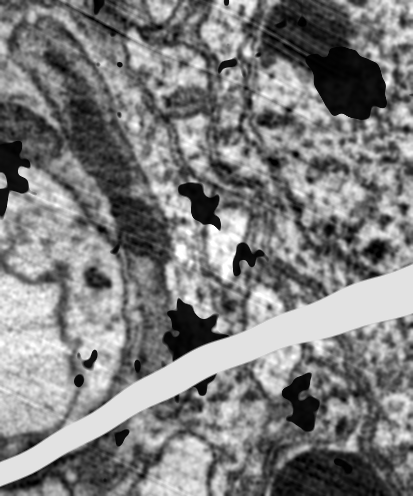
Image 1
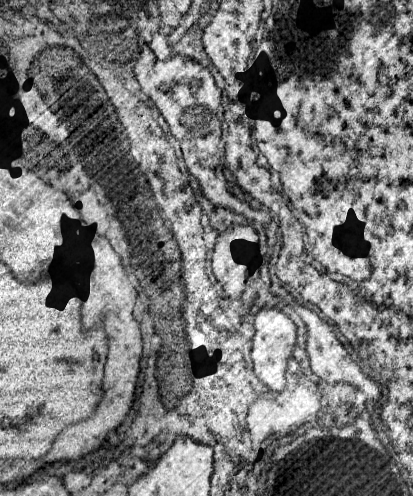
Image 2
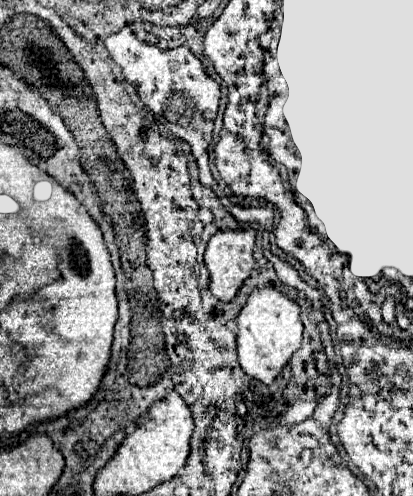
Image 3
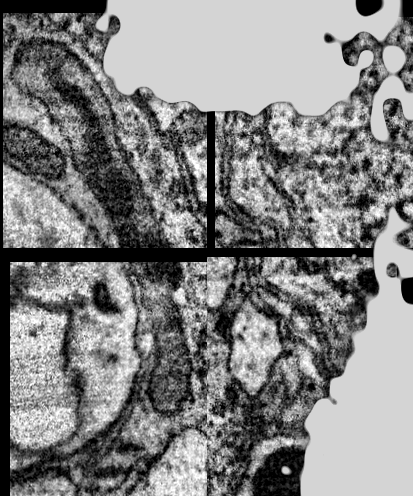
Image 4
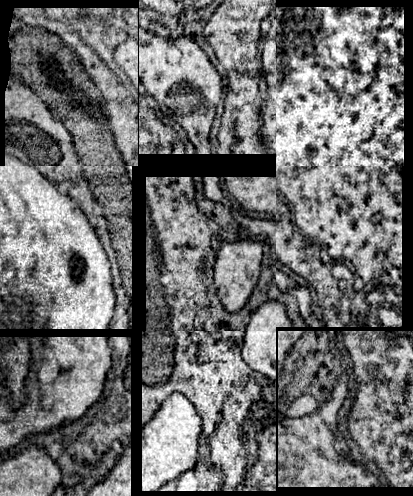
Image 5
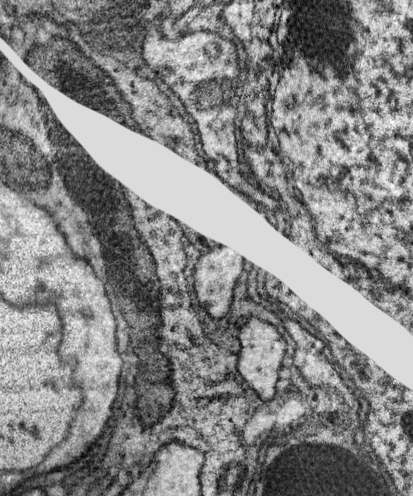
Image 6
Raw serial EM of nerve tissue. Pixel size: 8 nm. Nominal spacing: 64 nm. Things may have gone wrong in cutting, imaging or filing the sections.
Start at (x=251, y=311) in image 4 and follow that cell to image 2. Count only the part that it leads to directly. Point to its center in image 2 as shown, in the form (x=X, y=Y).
(x=275, y=339)

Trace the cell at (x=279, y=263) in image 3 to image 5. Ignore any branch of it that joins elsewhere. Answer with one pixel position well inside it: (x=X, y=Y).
(x=281, y=280)

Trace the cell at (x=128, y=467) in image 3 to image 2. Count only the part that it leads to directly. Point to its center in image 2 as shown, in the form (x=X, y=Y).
(x=175, y=491)

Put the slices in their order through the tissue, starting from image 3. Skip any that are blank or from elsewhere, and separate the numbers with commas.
3, 5, 4, 1, 6, 2

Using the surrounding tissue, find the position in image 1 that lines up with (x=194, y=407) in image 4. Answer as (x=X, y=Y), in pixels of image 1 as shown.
(x=190, y=406)

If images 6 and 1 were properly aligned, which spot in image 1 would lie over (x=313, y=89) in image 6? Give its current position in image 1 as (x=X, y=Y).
(x=297, y=91)

